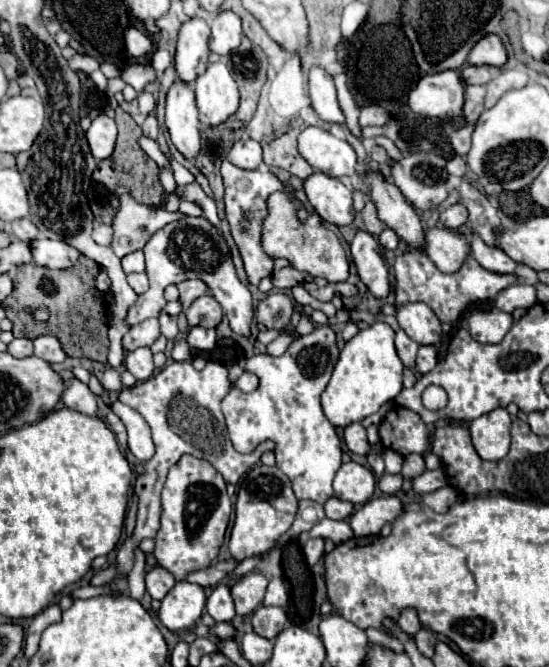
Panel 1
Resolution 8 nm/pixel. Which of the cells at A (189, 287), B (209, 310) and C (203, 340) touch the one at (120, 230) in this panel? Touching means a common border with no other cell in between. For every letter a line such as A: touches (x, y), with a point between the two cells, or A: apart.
A: apart
B: apart
C: apart

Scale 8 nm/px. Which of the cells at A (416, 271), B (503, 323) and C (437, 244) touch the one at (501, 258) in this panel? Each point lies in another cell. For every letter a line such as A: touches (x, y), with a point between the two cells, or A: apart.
A: touches (487, 269)
B: apart
C: touches (470, 248)

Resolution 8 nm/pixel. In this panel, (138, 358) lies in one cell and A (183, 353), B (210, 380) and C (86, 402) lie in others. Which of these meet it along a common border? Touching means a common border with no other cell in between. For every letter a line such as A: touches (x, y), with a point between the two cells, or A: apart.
A: apart
B: touches (148, 378)
C: apart

